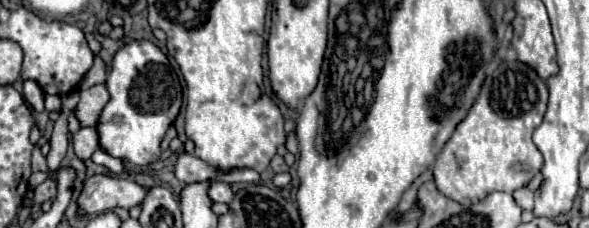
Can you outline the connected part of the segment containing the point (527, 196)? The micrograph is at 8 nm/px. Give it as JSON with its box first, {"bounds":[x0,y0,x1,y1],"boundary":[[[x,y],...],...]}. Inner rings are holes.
{"bounds":[514,187,534,209],"boundary":[[[520,187],[514,191],[514,199],[522,209],[532,209],[534,207],[534,193],[528,187]]]}

